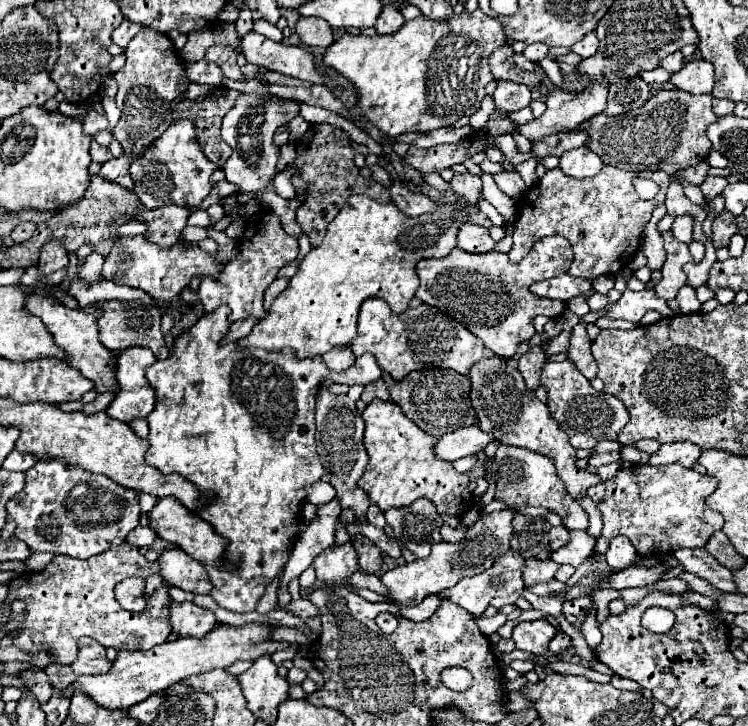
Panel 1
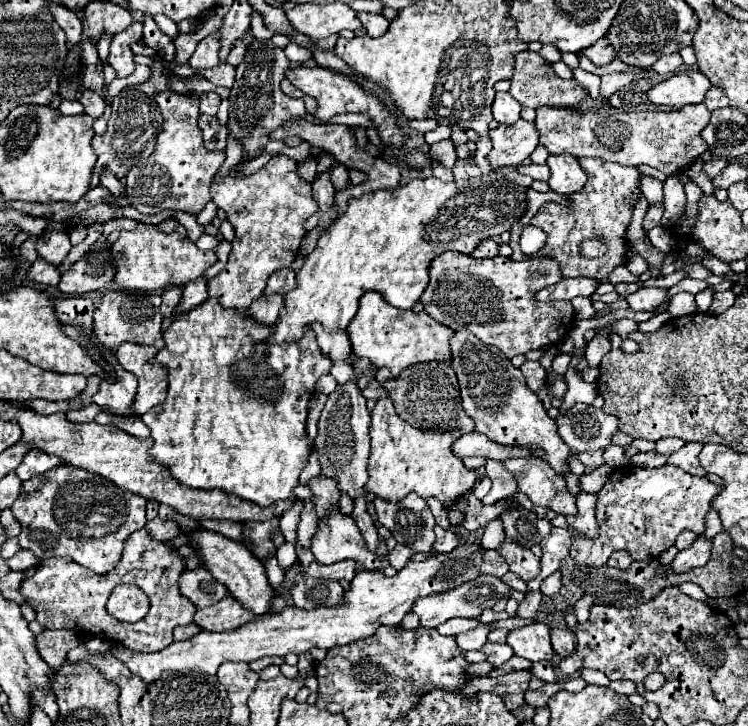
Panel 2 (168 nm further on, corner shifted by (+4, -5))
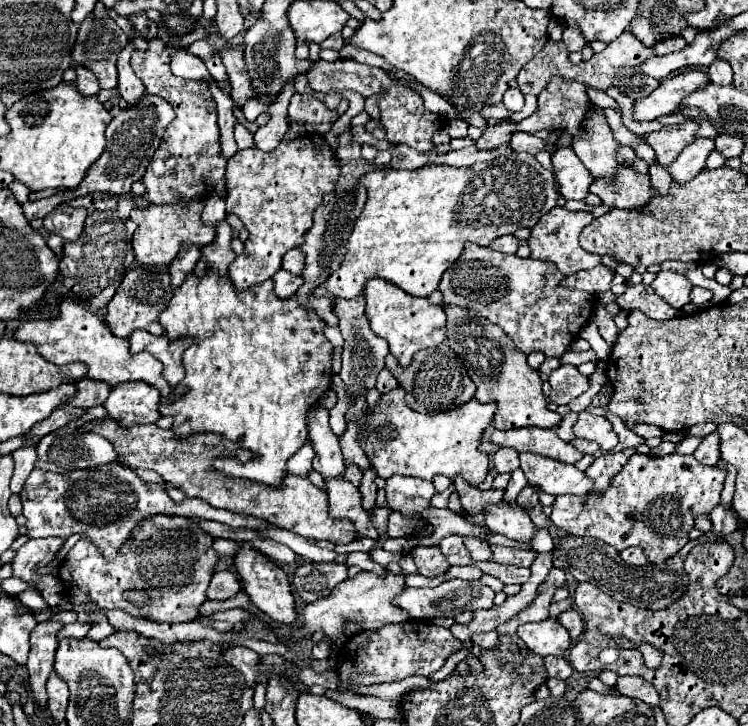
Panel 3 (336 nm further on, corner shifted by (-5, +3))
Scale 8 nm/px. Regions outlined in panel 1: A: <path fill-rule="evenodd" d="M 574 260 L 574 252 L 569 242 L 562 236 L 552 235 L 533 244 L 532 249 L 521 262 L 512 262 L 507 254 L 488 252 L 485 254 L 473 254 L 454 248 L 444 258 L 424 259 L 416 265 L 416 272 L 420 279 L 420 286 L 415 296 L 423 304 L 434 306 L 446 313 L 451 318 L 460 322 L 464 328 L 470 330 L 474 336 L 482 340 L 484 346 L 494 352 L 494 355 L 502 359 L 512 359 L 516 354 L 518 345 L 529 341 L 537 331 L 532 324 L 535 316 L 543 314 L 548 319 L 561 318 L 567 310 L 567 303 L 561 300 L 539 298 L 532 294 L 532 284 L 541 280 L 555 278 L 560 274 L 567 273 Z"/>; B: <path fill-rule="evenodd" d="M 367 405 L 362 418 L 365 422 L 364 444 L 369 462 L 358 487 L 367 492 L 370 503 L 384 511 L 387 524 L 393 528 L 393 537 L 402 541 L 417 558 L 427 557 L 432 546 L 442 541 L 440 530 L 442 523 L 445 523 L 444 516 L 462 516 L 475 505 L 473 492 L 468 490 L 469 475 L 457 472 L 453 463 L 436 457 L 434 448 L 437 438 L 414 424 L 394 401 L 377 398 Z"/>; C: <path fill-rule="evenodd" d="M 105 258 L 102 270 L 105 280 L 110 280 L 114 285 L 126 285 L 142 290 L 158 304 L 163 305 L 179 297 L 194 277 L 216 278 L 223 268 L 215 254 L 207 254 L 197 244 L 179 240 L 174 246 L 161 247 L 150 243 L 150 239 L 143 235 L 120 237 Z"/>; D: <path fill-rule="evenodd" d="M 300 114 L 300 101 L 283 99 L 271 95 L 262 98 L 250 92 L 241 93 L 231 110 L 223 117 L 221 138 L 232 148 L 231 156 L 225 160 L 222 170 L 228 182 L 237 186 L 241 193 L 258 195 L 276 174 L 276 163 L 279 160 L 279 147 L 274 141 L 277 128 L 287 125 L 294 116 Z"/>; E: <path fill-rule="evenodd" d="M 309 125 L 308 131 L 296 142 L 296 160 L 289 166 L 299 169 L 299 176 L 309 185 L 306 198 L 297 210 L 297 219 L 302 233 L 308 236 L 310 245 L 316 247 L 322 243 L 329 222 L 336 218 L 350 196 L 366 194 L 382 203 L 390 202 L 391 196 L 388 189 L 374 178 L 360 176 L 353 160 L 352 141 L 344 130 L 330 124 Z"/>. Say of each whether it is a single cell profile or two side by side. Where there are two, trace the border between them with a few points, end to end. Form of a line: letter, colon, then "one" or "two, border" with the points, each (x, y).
A: one
B: two, border (384, 511), (388, 507), (407, 505), (418, 497), (424, 496), (443, 516)
C: one
D: one
E: one

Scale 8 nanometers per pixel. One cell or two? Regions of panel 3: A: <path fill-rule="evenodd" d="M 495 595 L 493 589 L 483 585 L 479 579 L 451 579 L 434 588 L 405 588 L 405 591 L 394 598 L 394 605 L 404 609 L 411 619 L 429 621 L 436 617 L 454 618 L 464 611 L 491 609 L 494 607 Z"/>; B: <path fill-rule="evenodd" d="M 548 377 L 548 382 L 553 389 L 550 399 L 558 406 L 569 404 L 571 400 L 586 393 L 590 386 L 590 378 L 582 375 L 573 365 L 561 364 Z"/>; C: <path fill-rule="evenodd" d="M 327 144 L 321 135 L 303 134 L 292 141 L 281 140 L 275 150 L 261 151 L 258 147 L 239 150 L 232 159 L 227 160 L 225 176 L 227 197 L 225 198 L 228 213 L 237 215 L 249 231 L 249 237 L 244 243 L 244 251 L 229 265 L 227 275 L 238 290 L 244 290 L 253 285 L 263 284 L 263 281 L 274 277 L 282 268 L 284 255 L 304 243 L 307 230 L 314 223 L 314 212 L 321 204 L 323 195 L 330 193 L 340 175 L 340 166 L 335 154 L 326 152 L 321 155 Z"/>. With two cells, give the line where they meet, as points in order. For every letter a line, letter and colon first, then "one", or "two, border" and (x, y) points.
A: one
B: one
C: one

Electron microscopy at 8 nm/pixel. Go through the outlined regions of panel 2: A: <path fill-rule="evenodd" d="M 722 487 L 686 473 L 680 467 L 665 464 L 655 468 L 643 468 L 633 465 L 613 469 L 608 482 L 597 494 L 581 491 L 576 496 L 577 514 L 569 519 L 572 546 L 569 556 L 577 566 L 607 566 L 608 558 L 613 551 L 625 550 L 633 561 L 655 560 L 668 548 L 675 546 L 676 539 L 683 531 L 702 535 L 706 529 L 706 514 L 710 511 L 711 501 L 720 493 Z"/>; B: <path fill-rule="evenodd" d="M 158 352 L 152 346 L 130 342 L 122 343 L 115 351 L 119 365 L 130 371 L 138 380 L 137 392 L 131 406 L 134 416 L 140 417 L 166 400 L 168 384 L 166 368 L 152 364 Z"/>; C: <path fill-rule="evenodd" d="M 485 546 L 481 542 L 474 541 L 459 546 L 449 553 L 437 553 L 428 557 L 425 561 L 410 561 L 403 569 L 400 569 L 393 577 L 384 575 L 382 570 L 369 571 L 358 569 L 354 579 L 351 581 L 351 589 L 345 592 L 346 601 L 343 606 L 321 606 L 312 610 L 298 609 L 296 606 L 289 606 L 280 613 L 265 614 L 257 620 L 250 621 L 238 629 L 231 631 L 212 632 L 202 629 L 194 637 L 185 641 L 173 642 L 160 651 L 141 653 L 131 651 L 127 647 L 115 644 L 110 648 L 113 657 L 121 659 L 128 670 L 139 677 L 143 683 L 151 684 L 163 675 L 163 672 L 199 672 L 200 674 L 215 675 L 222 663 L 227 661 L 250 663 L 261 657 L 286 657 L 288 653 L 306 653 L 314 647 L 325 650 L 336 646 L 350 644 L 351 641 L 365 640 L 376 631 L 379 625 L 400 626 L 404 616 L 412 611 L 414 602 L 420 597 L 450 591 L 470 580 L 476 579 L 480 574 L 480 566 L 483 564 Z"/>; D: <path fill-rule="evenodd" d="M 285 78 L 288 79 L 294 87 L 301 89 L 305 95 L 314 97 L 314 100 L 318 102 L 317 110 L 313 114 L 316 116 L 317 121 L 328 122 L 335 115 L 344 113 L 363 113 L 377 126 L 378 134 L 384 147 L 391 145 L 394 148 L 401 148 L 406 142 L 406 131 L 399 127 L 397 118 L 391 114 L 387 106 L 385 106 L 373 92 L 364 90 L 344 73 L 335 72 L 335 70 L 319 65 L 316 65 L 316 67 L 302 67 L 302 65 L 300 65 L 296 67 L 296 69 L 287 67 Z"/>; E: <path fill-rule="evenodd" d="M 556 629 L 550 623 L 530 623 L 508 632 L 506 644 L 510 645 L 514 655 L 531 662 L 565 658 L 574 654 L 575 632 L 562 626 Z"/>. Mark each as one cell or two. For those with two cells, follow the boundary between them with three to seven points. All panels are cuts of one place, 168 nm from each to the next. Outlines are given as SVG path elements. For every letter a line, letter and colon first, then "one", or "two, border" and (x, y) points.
A: two, border (597, 494), (594, 512), (598, 525), (598, 535), (593, 539), (585, 537), (573, 538)
B: one
C: one
D: one
E: two, border (552, 626), (550, 628), (550, 644), (556, 657)

